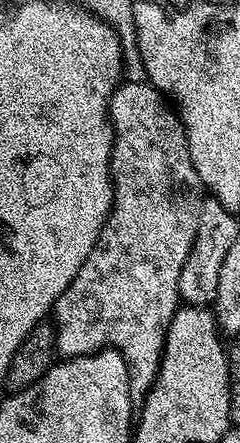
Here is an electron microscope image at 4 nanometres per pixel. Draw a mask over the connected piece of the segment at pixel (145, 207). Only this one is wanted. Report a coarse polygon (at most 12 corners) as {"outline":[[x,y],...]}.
{"outline":[[147,81],[107,114],[115,199],[55,351],[163,364],[205,190]]}

